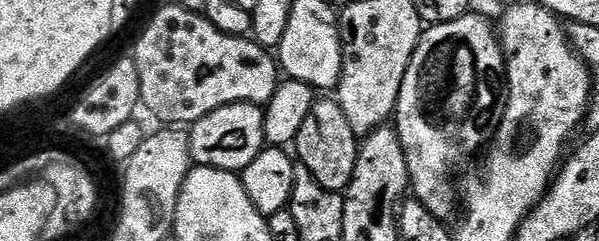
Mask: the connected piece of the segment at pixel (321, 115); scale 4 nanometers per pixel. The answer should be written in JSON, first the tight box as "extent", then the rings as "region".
{"extent":[293,98,360,193],"region":[[[318,98],[315,99],[308,118],[304,118],[304,126],[300,126],[300,134],[295,138],[293,147],[298,148],[296,156],[301,167],[307,168],[310,176],[316,178],[316,182],[320,182],[320,186],[324,186],[324,190],[345,193],[346,187],[352,182],[352,174],[356,170],[359,143],[360,137],[352,130],[352,125],[344,115],[344,110],[340,110],[337,99],[322,100],[322,98]]]}

